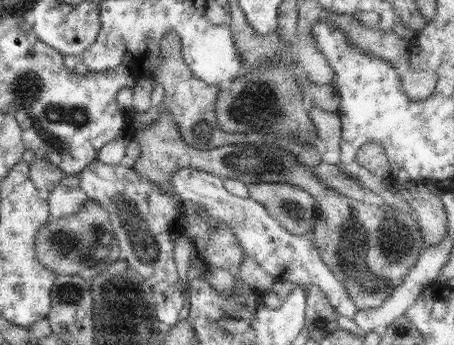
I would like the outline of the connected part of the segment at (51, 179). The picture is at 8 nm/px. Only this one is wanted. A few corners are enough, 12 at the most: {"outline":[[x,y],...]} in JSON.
{"outline":[[47,157],[30,164],[37,189],[51,191],[57,184],[79,188],[79,175],[65,175]]}

